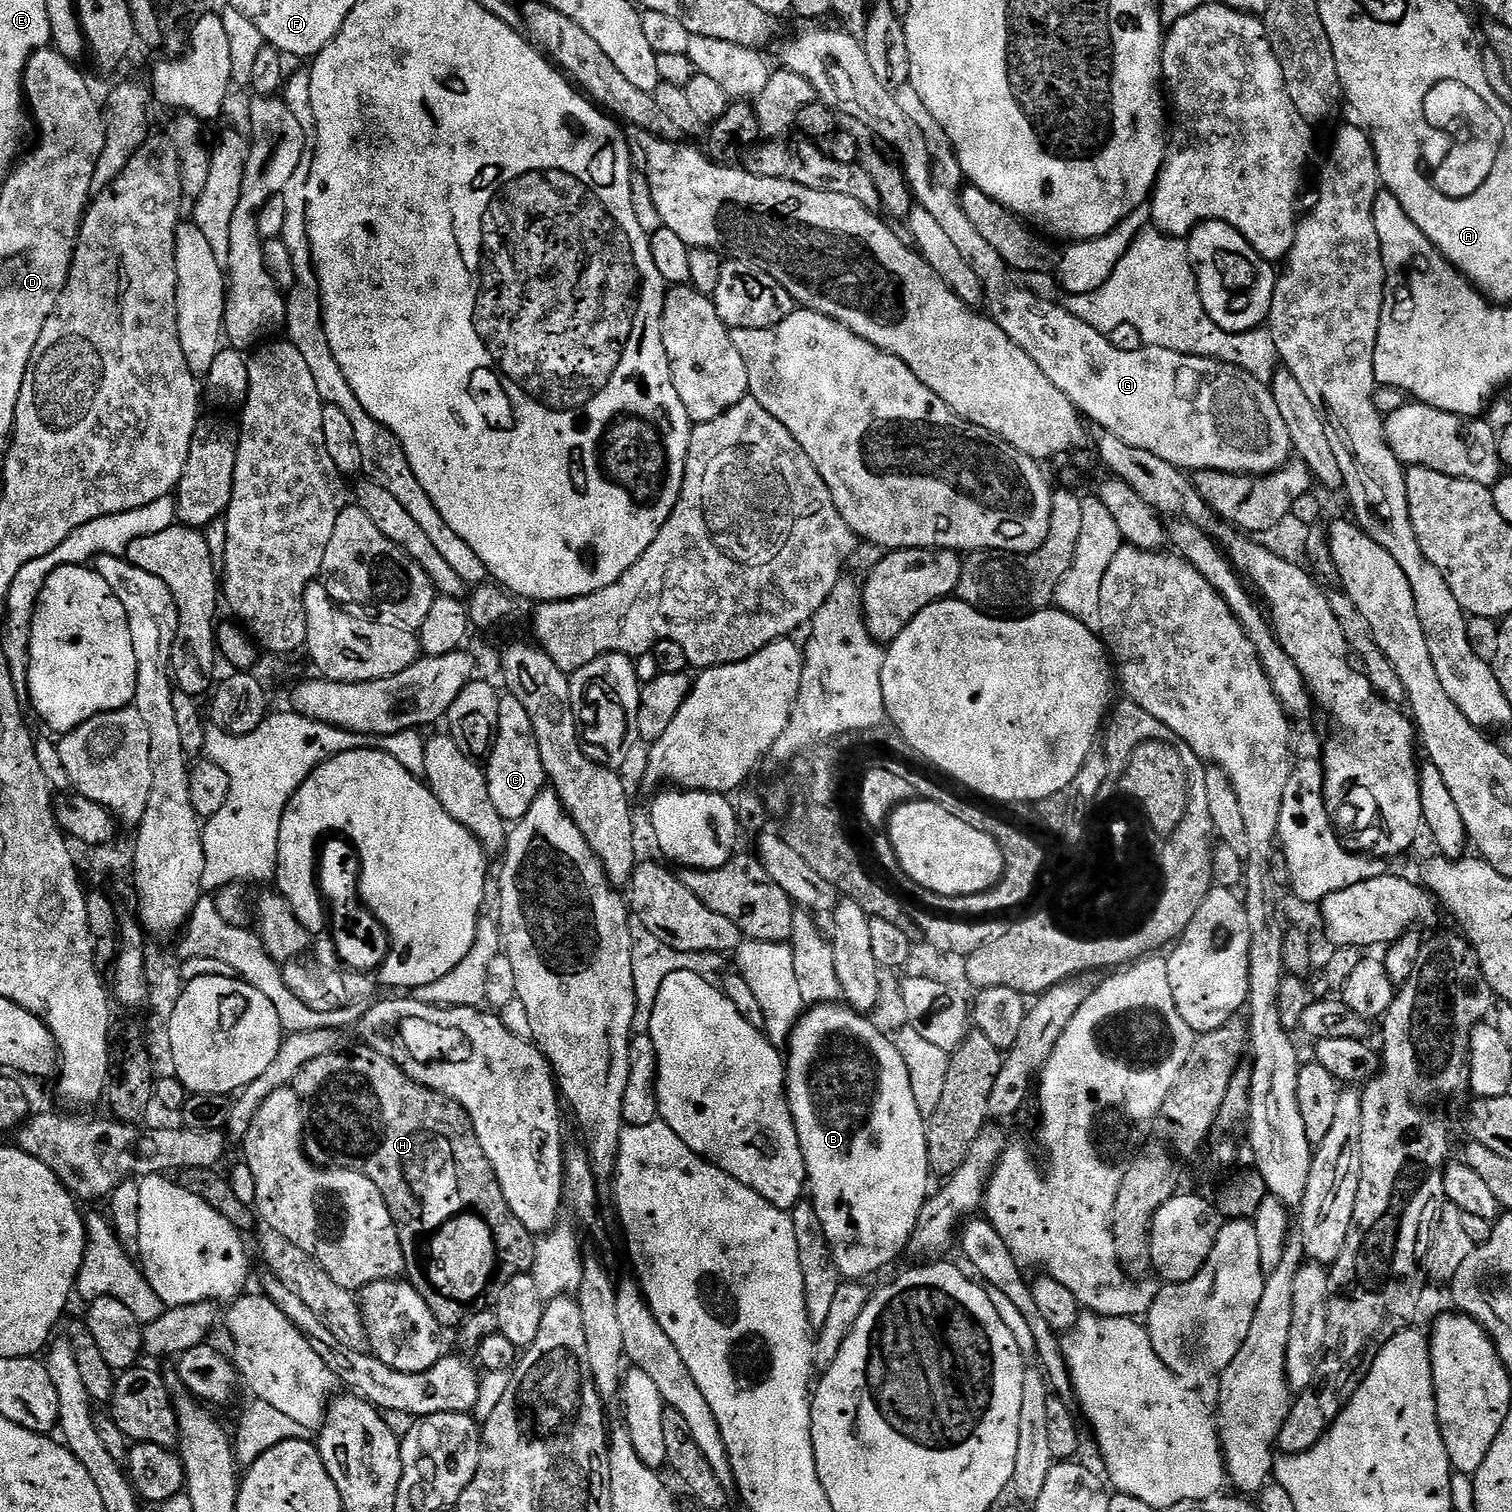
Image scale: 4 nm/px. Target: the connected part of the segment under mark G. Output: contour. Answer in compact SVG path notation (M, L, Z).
M824 28L818 29L817 32L804 32L801 36L796 36L793 40L788 40L781 46L780 60L779 63L783 65L783 67L806 78L806 80L814 86L815 90L817 90L819 99L827 104L829 108L835 110L841 117L849 116L849 121L866 126L870 129L873 137L875 137L877 141L885 140L890 147L897 148L897 150L904 155L902 171L908 181L908 186L913 197L918 201L919 207L924 208L930 214L934 214L934 218L938 218L938 222L942 225L942 230L953 240L954 246L961 252L962 258L966 258L966 262L970 262L974 274L978 274L978 278L984 287L984 300L986 301L986 305L988 304L988 309L986 309L987 315L1022 351L1030 354L1030 358L1034 358L1034 362L1040 367L1042 374L1046 374L1046 378L1050 378L1050 382L1054 382L1054 386L1058 386L1058 390L1062 390L1091 423L1093 420L1094 423L1101 424L1099 427L1103 429L1103 431L1122 438L1122 442L1126 442L1130 446L1138 446L1138 450L1150 450L1150 454L1158 454L1158 458L1170 462L1174 467L1181 470L1189 470L1188 468L1192 468L1191 470L1195 470L1196 472L1201 472L1202 470L1218 470L1219 472L1233 472L1234 474L1242 474L1243 476L1265 476L1266 474L1276 472L1278 469L1283 468L1285 464L1293 459L1294 453L1292 443L1290 442L1290 430L1286 430L1286 421L1282 419L1282 413L1278 411L1278 402L1274 402L1272 389L1267 383L1262 382L1258 378L1254 378L1250 374L1246 374L1246 370L1242 370L1238 366L1223 364L1220 360L1211 360L1205 356L1178 354L1174 350L1153 348L1151 346L1145 346L1133 353L1118 350L1111 344L1109 337L1105 335L1105 333L1086 326L1086 322L1082 322L1077 316L1070 314L1067 307L1060 305L1059 308L1058 305L1051 304L1048 300L1039 300L1038 297L1031 296L1026 289L1019 288L1019 286L1012 281L1012 276L1014 277L1013 269L1009 268L1008 263L1000 257L998 250L994 250L994 246L990 246L990 242L986 242L986 238L982 238L982 234L978 234L977 228L974 227L974 222L970 222L970 218L966 218L966 214L960 205L959 195L957 195L955 191L952 193L948 188L940 188L939 182L932 180L932 164L928 161L928 148L922 141L916 140L915 132L917 125L910 118L906 118L906 114L902 114L902 106L898 106L895 95L888 92L886 86L882 86L882 82L878 82L878 77L874 75L870 61L866 59L866 50L864 49L863 43L861 43L857 37L855 40L848 32L827 32Z

